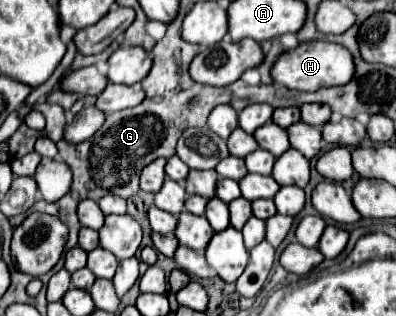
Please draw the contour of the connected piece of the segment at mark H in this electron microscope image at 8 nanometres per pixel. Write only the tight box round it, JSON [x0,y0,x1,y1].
[270,40,354,92]

